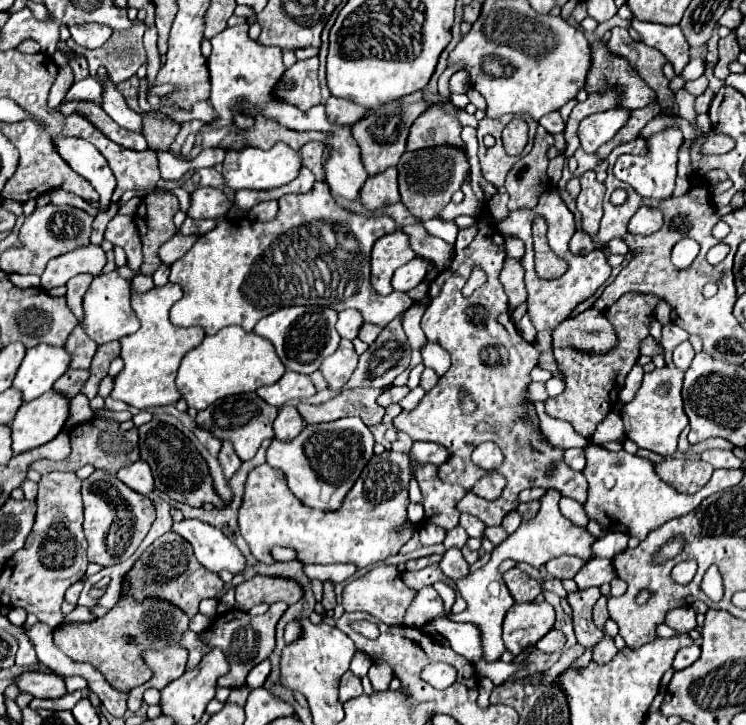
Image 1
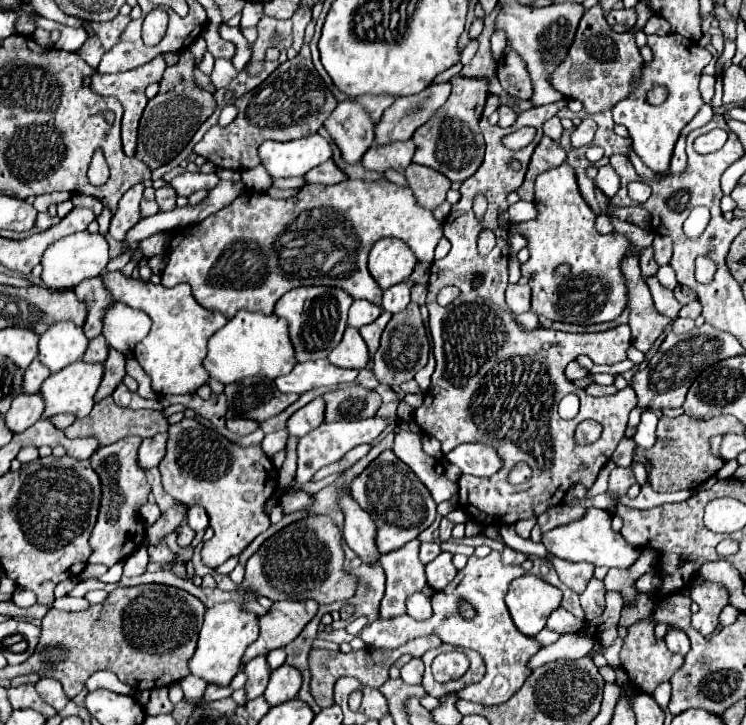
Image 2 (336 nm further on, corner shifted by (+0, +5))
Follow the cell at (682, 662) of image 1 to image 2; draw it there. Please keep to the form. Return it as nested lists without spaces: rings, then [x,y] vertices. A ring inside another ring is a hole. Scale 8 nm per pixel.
[[[668,627],[666,635],[664,635],[664,643],[666,647],[672,651],[672,653],[682,653],[686,655],[690,651],[690,639],[688,635],[682,631],[682,629],[676,629],[676,627]]]

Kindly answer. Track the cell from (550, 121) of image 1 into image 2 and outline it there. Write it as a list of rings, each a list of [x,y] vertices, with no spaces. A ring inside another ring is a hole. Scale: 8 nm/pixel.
[[[552,117],[544,123],[544,135],[554,139],[554,141],[560,141],[560,135],[562,135],[562,125],[560,125],[560,119],[558,117]]]

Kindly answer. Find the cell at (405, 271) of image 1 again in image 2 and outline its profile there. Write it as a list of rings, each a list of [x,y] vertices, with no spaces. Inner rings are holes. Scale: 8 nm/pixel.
[[[398,283],[384,291],[382,295],[382,309],[388,313],[400,313],[410,303],[410,287],[406,283]]]

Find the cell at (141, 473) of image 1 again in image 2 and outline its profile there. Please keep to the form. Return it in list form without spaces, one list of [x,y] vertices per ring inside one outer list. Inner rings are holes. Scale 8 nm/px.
[[[158,433],[150,439],[144,439],[142,445],[140,445],[140,451],[138,451],[138,459],[140,459],[140,467],[156,467],[164,453],[166,453],[166,441],[168,441],[168,435],[166,433]]]

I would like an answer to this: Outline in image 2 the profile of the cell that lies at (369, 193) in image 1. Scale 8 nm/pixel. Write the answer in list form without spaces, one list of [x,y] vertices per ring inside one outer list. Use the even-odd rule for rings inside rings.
[[[412,139],[408,141],[394,141],[388,145],[372,145],[364,157],[362,157],[362,165],[370,171],[378,171],[384,173],[386,169],[396,169],[396,171],[404,171],[410,163],[412,163],[412,155],[414,155],[416,147],[412,143]]]

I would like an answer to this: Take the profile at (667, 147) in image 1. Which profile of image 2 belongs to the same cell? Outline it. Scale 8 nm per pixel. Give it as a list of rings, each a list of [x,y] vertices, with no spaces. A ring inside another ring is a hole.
[[[670,33],[664,37],[648,35],[648,47],[652,49],[654,59],[642,65],[640,77],[632,81],[630,95],[612,107],[612,117],[614,117],[614,123],[624,125],[628,129],[632,147],[640,155],[640,159],[654,173],[666,173],[672,159],[672,149],[678,141],[680,131],[694,119],[698,109],[704,105],[698,83],[702,77],[702,69],[710,63],[712,55],[698,43],[676,33]],[[652,85],[668,87],[668,99],[658,107],[646,101],[646,93],[648,89],[652,89]]]

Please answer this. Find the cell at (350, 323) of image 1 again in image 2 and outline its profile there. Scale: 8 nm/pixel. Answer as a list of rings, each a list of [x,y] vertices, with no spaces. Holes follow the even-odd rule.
[[[356,299],[350,307],[350,313],[348,313],[348,325],[360,329],[362,325],[376,321],[380,317],[380,313],[382,313],[380,305],[374,305],[366,299]]]

